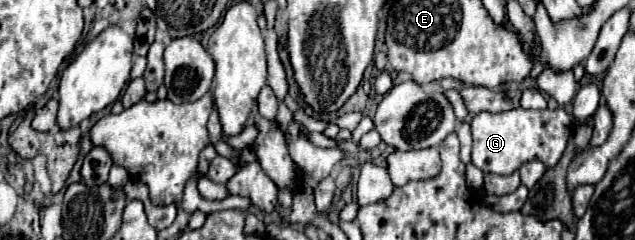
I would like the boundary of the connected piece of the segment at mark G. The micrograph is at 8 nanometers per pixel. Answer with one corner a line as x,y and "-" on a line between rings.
516,108
508,112
480,112
472,118
472,164
478,166
482,172
492,172
492,174
512,174
514,170
520,168
520,164
538,158
544,162
548,168
554,166
564,148
566,142
573,133
574,119
566,114
562,108
556,110
526,110
526,108

